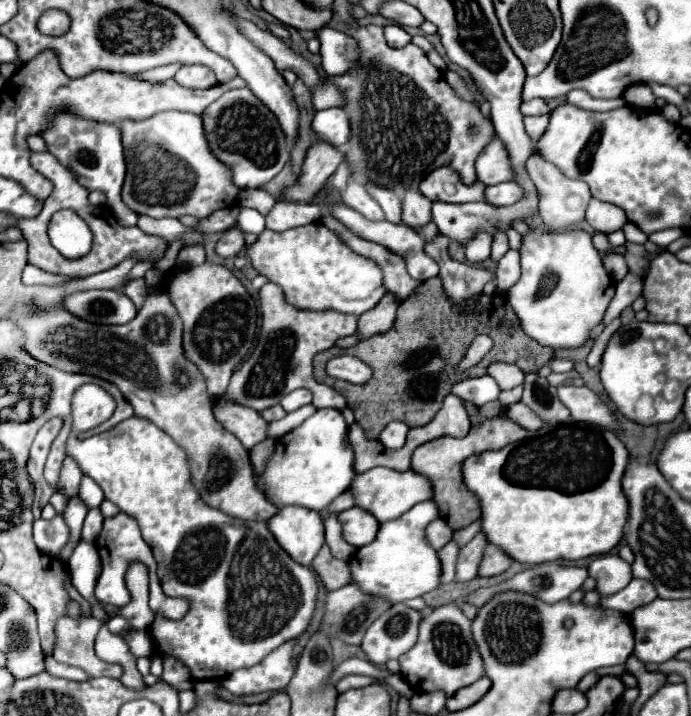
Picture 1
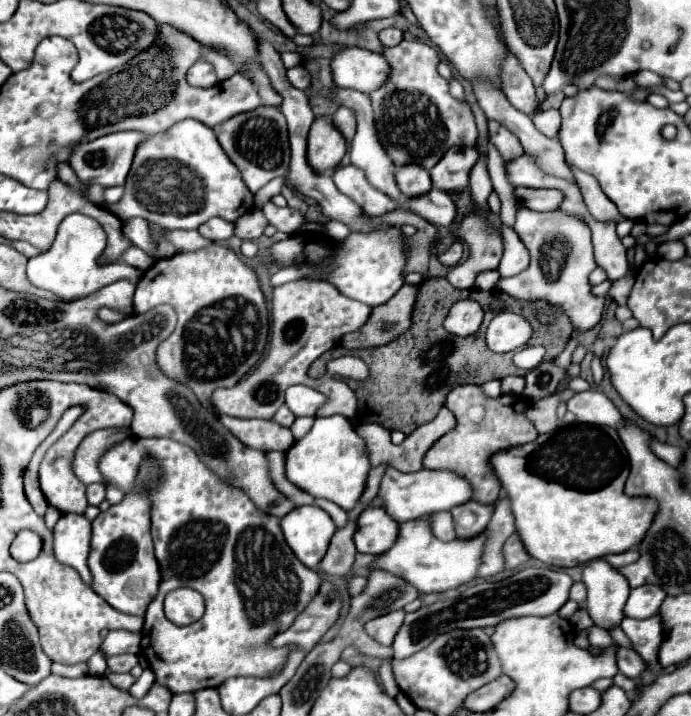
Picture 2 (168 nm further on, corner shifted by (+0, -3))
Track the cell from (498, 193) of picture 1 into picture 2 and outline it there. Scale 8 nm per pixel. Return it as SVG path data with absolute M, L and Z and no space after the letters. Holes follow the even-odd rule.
M516 188L516 196L536 212L556 210L564 200L564 194L560 190L544 190L544 188Z

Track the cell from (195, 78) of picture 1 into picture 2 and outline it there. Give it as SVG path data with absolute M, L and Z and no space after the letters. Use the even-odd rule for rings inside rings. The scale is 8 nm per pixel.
M198 60L190 70L188 70L188 82L192 86L200 86L200 88L208 88L212 84L218 82L214 66L206 60Z

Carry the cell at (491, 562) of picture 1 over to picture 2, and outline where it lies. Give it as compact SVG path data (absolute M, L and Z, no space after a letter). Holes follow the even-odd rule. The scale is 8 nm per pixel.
M512 534L506 542L504 542L504 556L506 556L506 568L508 570L516 570L520 568L524 562L528 562L528 552L520 540L520 536Z

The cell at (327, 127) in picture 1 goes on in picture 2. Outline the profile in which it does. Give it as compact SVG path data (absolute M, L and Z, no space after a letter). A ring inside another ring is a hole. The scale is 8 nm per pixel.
M338 108L338 112L332 116L336 128L344 134L344 138L350 142L352 136L354 136L354 126L356 126L356 116L350 108Z

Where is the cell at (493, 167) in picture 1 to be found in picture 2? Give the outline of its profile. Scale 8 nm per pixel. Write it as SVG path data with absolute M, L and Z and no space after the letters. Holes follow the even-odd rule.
M496 120L488 122L488 132L490 132L494 146L500 150L504 162L518 158L524 152L520 148L520 140L516 140L516 136L512 136L512 132L508 132L508 128L504 128L502 124L496 124Z

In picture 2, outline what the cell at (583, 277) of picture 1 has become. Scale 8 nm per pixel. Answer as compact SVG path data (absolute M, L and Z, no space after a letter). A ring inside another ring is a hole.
M518 200L514 230L528 248L532 262L522 274L512 278L500 278L496 282L496 290L506 292L518 300L548 300L550 304L558 304L568 314L574 328L588 330L596 326L602 318L604 298L590 294L592 286L588 284L588 274L598 264L594 260L594 248L588 226L582 220L564 214L562 210L534 212L526 208L522 200Z

